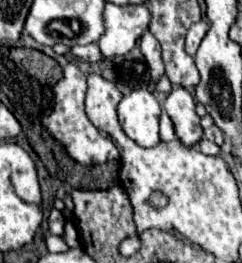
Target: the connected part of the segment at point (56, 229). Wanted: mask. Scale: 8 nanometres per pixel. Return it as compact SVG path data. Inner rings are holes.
M52 209L52 213L50 213L50 217L48 217L48 227L50 227L50 233L52 235L64 235L64 223L66 223L66 219L64 219L64 215L58 211L58 209Z

